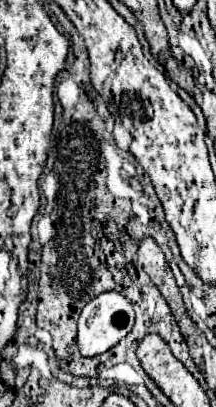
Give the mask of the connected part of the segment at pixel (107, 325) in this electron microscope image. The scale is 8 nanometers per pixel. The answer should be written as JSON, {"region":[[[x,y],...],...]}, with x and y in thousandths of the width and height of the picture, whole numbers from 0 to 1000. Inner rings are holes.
{"region":[[[491,715],[426,735],[370,769],[361,784],[361,857],[389,877],[435,877],[519,857],[556,833],[574,833],[620,799],[620,759],[611,744],[546,715]]]}

